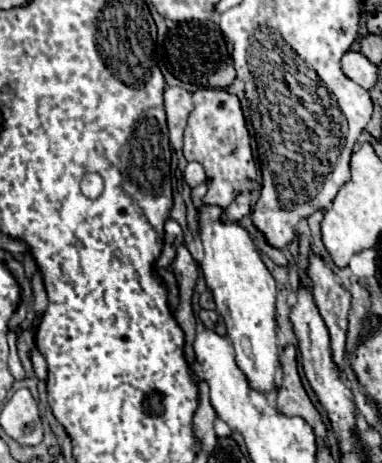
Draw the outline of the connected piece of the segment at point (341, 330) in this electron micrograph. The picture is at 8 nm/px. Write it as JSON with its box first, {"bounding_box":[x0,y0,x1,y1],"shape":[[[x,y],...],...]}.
{"bounding_box":[307,254,351,366],"shape":[[[309,254],[307,276],[313,282],[313,300],[323,316],[327,330],[331,334],[331,350],[337,366],[343,364],[345,336],[347,336],[347,312],[351,306],[351,294],[335,280],[333,270],[317,254]]]}

